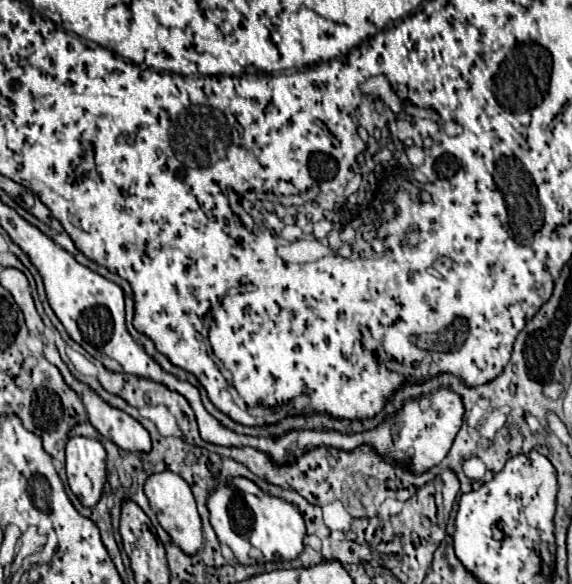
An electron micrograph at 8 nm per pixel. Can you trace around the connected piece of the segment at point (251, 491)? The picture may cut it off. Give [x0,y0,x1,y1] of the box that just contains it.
[208,476,306,564]

